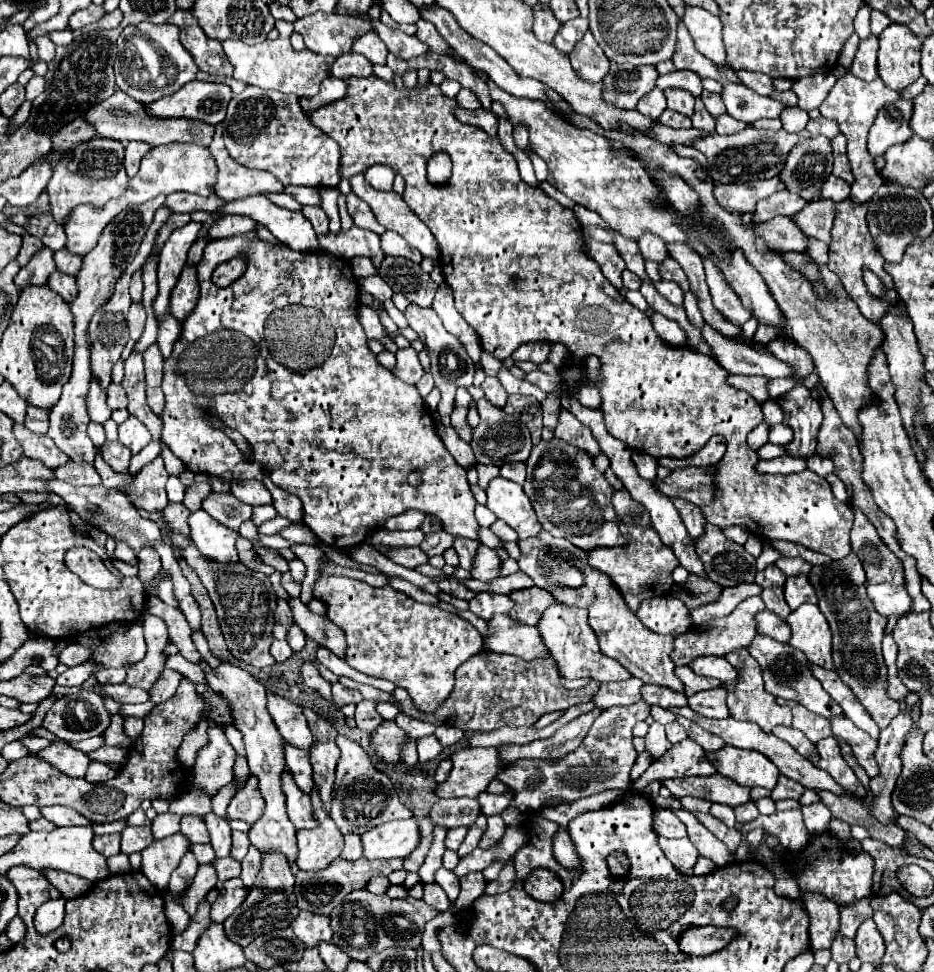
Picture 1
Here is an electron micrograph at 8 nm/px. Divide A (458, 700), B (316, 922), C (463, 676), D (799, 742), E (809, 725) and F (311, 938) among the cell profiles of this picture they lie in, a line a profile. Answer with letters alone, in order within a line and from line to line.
A C
B F
D
E

